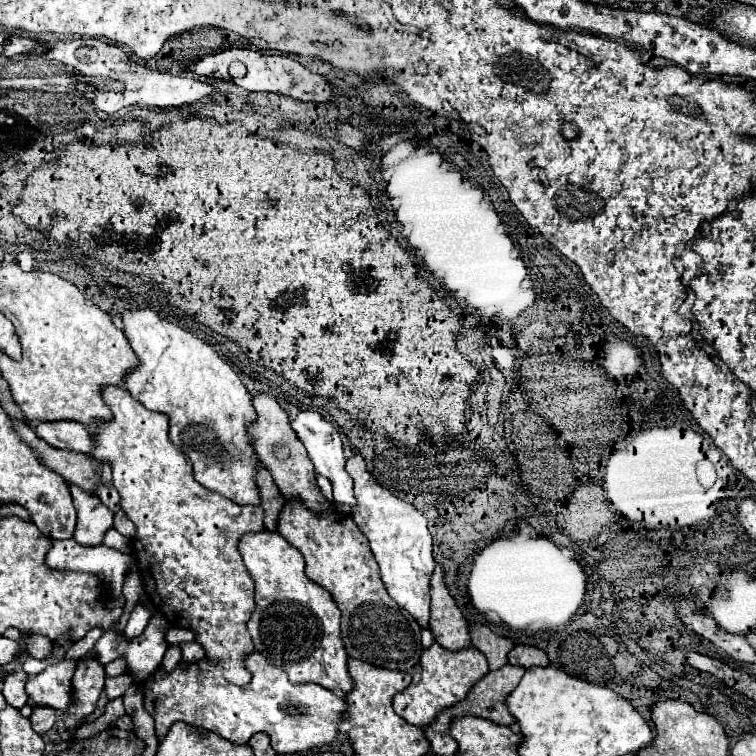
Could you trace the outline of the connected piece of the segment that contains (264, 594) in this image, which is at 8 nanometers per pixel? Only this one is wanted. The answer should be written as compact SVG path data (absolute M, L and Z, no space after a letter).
M260 531L254 535L244 535L238 549L256 583L256 611L248 621L256 651L266 655L266 659L276 667L282 667L292 683L308 681L322 685L328 691L350 693L354 681L348 675L348 655L340 639L340 609L330 595L326 595L326 591L322 591L316 583L310 583L310 579L304 575L304 559L296 547L290 547L278 533Z

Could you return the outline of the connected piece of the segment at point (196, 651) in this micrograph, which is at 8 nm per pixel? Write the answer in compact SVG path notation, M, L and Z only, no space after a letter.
M190 641L190 643L182 643L182 659L184 661L200 661L204 657L204 651L202 651L202 645L198 645L196 641Z

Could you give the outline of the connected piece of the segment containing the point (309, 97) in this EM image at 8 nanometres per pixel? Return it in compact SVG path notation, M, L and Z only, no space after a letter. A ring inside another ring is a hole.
M226 49L222 53L216 55L206 55L200 61L194 61L186 67L186 71L196 73L196 75L204 75L204 77L212 77L212 79L220 79L220 81L230 81L246 91L262 91L262 93L280 93L298 101L312 101L312 103L324 103L334 99L334 91L332 87L326 83L326 79L322 79L320 75L312 73L310 69L302 67L296 59L290 59L286 55L266 55L260 51L252 51L252 49ZM232 63L244 63L246 65L246 75L232 79L228 69Z

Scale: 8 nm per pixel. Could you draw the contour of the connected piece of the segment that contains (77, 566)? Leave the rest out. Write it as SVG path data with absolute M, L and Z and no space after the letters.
M66 539L52 541L52 549L46 555L46 565L58 571L102 571L108 591L114 593L114 597L120 597L126 573L136 569L136 559L132 553L120 553L118 549L106 545L84 547L74 539Z

